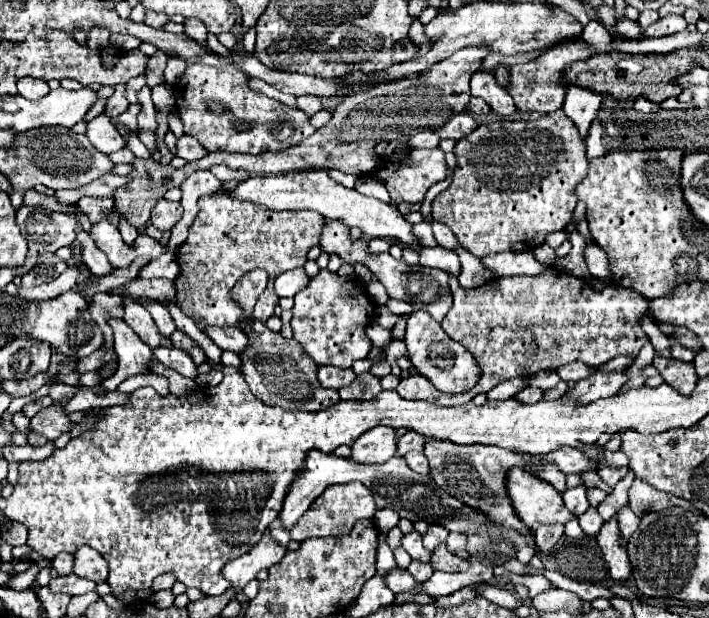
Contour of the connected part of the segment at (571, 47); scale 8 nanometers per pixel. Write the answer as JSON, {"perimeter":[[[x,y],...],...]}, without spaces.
{"perimeter":[[[571,39],[571,41],[563,41],[559,45],[553,45],[551,49],[545,49],[533,61],[511,65],[511,81],[507,81],[507,93],[513,97],[515,107],[519,111],[539,111],[539,113],[553,113],[553,111],[561,109],[566,92],[563,81],[565,67],[575,61],[583,61],[589,55],[591,55],[591,51],[587,49],[587,43],[583,39]]]}

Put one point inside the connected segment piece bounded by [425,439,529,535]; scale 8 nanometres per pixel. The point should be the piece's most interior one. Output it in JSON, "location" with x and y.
{"location":[475,474]}

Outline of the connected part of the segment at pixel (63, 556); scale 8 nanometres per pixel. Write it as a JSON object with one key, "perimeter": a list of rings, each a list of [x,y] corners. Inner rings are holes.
{"perimeter":[[[59,553],[53,561],[51,567],[59,573],[59,575],[69,575],[73,569],[73,555],[71,553]]]}

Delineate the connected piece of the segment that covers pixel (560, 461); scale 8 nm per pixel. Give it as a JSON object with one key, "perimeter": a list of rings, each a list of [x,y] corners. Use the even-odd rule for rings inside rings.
{"perimeter":[[[561,447],[551,453],[547,453],[551,461],[559,465],[563,473],[585,473],[585,471],[597,471],[597,461],[591,461],[585,453],[571,449],[571,447]]]}

